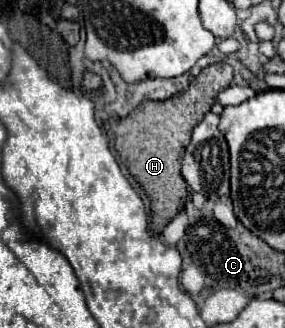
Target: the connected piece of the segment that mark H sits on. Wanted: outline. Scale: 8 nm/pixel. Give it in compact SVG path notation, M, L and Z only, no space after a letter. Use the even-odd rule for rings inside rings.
M215 63L205 67L199 77L193 79L187 91L173 95L163 103L143 101L131 115L125 119L111 119L107 121L107 133L111 137L115 149L121 157L125 157L129 173L137 179L137 183L145 189L151 201L151 231L159 235L165 225L185 207L189 197L185 179L181 177L181 161L185 147L191 141L193 127L211 111L213 103L217 101L219 91L229 87L233 81L233 69L227 63ZM161 143L161 145L159 145Z

